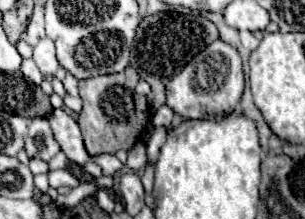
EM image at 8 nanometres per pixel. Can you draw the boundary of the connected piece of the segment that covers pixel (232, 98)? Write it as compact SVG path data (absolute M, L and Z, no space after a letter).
M222 39L214 41L206 51L198 53L168 85L166 85L166 105L182 115L184 119L224 119L234 113L240 97L244 93L244 73L242 59L234 47Z

